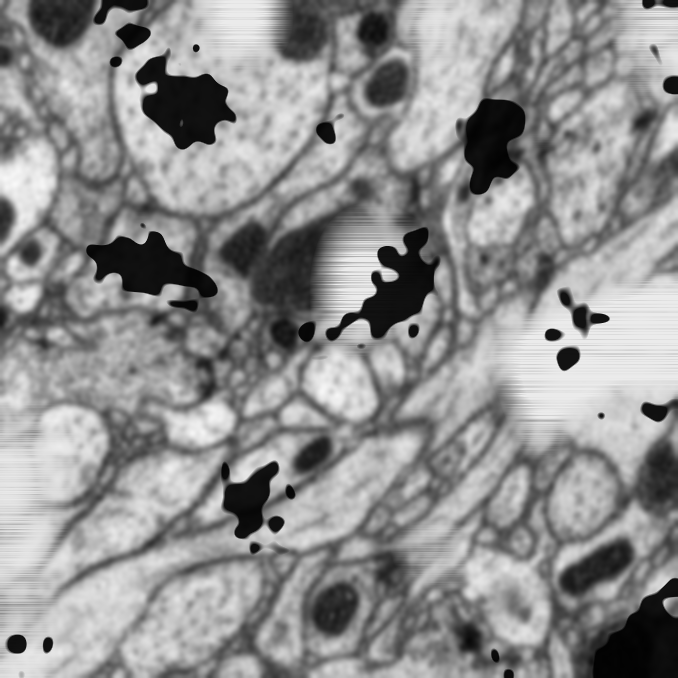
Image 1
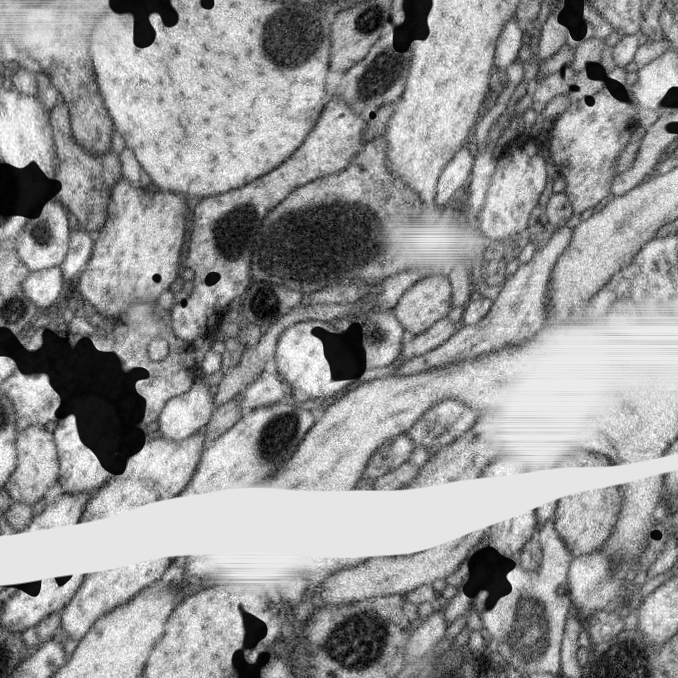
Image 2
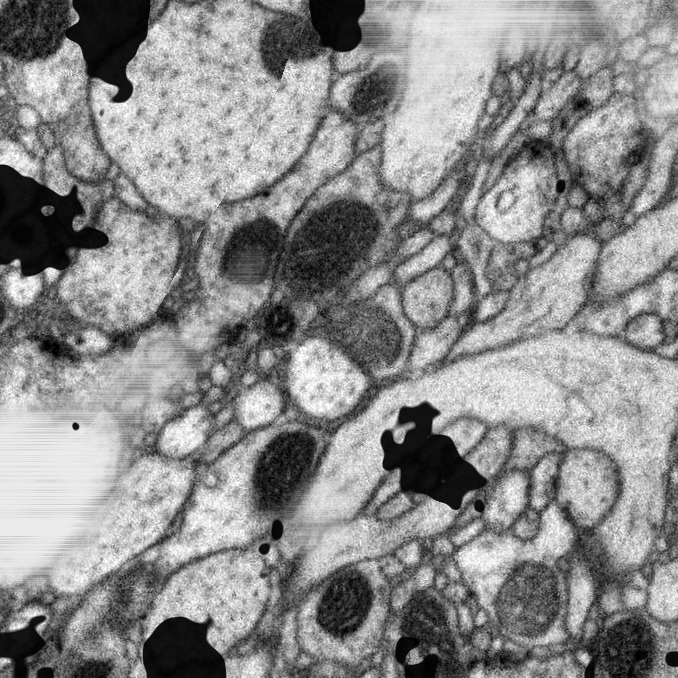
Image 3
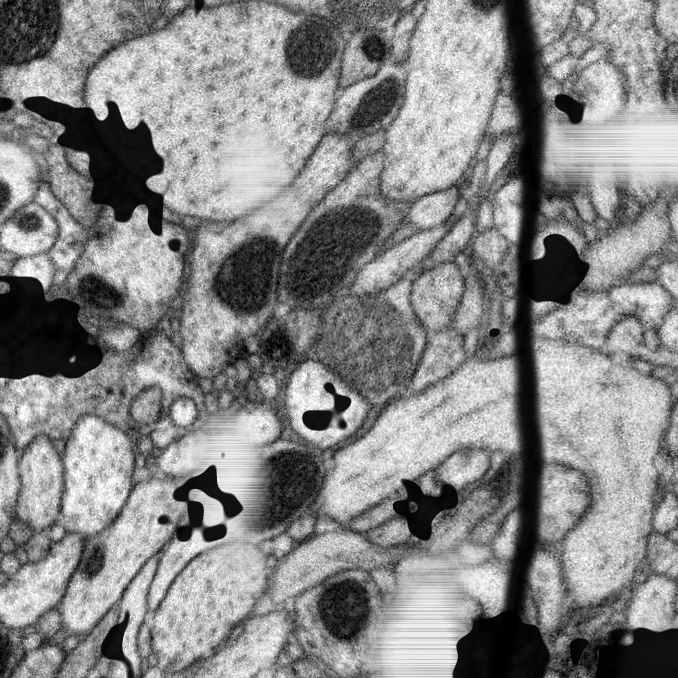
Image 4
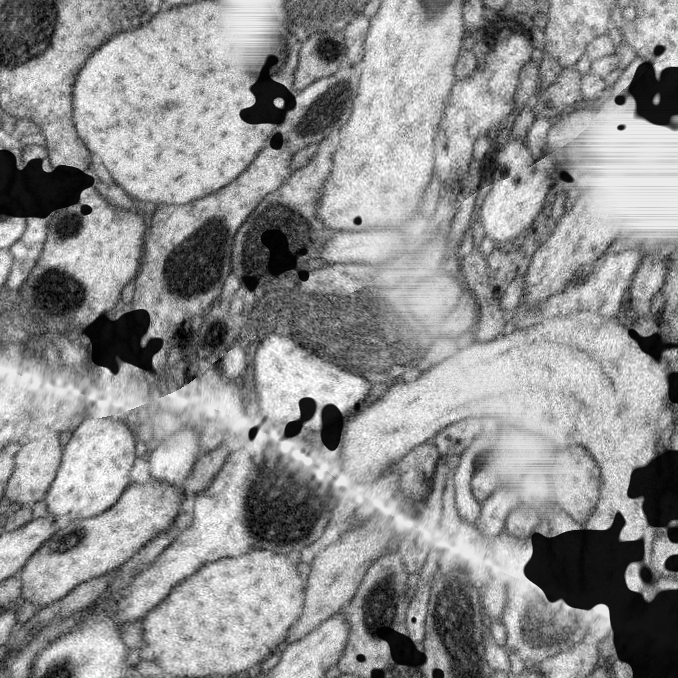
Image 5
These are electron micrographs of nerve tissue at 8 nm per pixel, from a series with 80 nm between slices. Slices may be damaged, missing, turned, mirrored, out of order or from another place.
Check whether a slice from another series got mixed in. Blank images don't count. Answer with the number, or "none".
none

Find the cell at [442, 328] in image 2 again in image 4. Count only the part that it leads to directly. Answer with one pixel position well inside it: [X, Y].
[443, 353]

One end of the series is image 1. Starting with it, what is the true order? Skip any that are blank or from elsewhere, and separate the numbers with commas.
1, 2, 3, 4, 5

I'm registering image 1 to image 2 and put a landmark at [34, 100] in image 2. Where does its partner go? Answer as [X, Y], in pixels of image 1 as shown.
[43, 147]

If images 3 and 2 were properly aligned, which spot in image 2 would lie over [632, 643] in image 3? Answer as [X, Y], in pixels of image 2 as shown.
[619, 672]

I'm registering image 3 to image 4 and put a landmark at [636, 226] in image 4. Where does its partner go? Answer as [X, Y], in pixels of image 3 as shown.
[668, 219]

